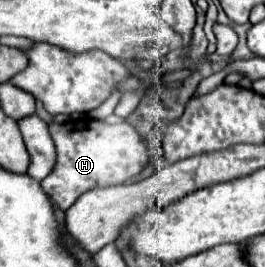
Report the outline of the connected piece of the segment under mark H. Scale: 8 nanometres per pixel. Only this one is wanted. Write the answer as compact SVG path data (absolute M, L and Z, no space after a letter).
M78 119L66 123L52 123L50 135L56 145L56 167L42 181L42 189L52 197L52 201L66 211L82 193L94 189L96 185L118 185L136 177L150 163L148 141L126 121L118 125L106 125L94 119Z

